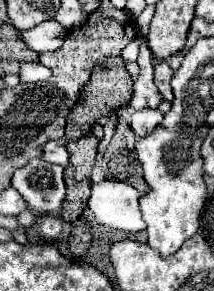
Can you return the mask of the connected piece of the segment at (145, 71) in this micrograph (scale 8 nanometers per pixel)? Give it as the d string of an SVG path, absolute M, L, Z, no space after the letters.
M143 40L139 60L137 60L141 72L135 80L135 92L131 98L131 106L135 110L145 110L145 108L157 108L161 104L161 94L157 92L157 86L153 84L153 58L147 48L147 42Z

